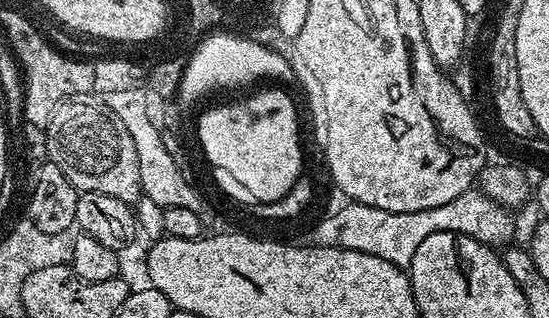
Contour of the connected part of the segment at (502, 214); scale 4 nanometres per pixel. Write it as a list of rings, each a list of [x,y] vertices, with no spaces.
[[[471,190],[460,194],[460,198],[452,198],[452,202],[444,202],[444,206],[432,206],[432,210],[416,210],[415,212],[380,210],[376,206],[351,202],[343,211],[338,211],[331,216],[323,215],[321,217],[322,221],[314,228],[313,243],[323,248],[347,248],[348,250],[360,250],[364,254],[376,254],[376,258],[384,258],[384,262],[392,262],[397,268],[406,270],[409,269],[420,242],[424,242],[424,238],[428,238],[428,234],[459,232],[461,236],[467,236],[481,244],[491,246],[509,245],[513,241],[510,239],[514,236],[514,220],[510,217],[510,214],[512,212],[509,207],[486,196],[481,190]]]

